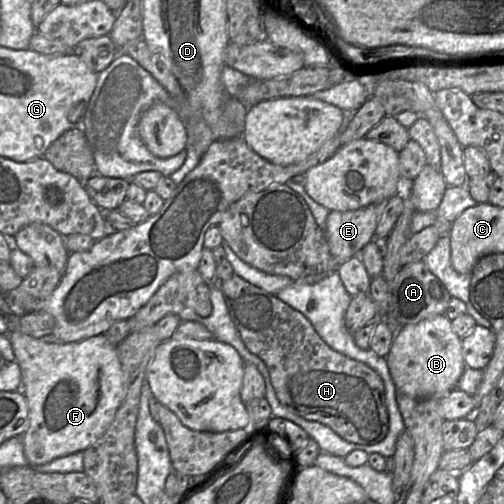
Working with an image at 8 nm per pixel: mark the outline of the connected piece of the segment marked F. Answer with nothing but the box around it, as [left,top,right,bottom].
[8,332,127,466]

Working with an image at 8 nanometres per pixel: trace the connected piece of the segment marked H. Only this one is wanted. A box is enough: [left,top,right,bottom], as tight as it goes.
[217,275,389,445]

